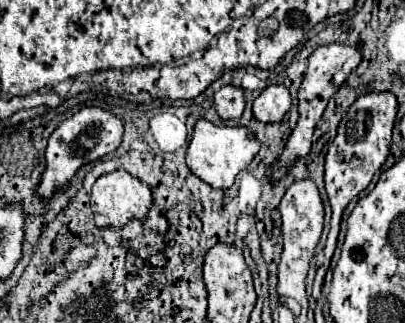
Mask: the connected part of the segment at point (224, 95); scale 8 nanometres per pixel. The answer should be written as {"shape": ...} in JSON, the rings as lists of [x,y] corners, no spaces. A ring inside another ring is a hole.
{"shape":[[[226,85],[214,93],[214,109],[222,119],[240,119],[244,105],[244,91],[240,87]]]}

